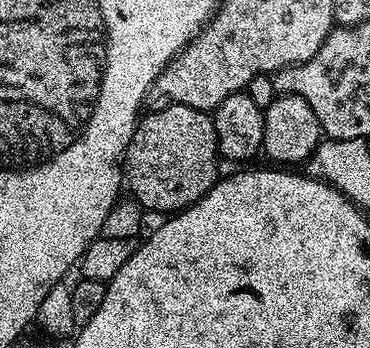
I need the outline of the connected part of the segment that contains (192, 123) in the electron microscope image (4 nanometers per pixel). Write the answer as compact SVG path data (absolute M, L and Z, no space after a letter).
M171 102L163 106L165 108L160 108L157 112L150 113L149 116L148 113L141 115L124 155L122 176L126 181L127 191L128 188L132 191L131 199L141 209L148 212L150 210L164 212L163 214L175 214L190 207L191 204L197 204L216 185L218 149L214 122L209 113Z

